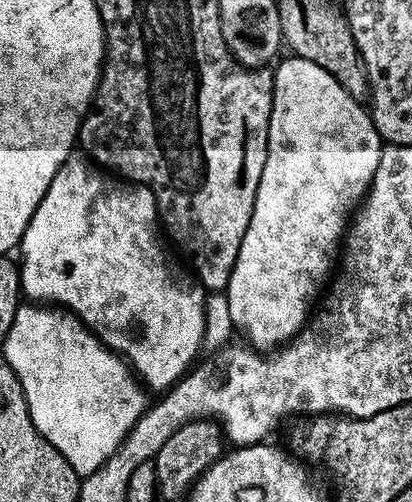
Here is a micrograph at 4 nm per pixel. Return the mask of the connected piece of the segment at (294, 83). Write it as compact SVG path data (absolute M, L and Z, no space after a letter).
M289 55L287 59L281 59L274 68L266 166L262 166L262 178L258 182L256 191L254 214L250 218L250 226L246 226L246 234L242 238L242 246L238 250L238 262L234 262L234 270L230 274L230 282L226 289L233 329L239 334L241 332L245 336L243 339L257 350L275 350L287 344L308 323L310 313L314 308L314 301L321 295L322 289L329 283L330 277L333 275L334 265L337 263L338 253L341 251L342 241L348 231L349 223L364 197L368 195L368 187L372 184L374 174L378 170L382 151L382 141L378 130L361 101L355 100L330 73L322 70L322 66L309 60L303 60L301 56Z

